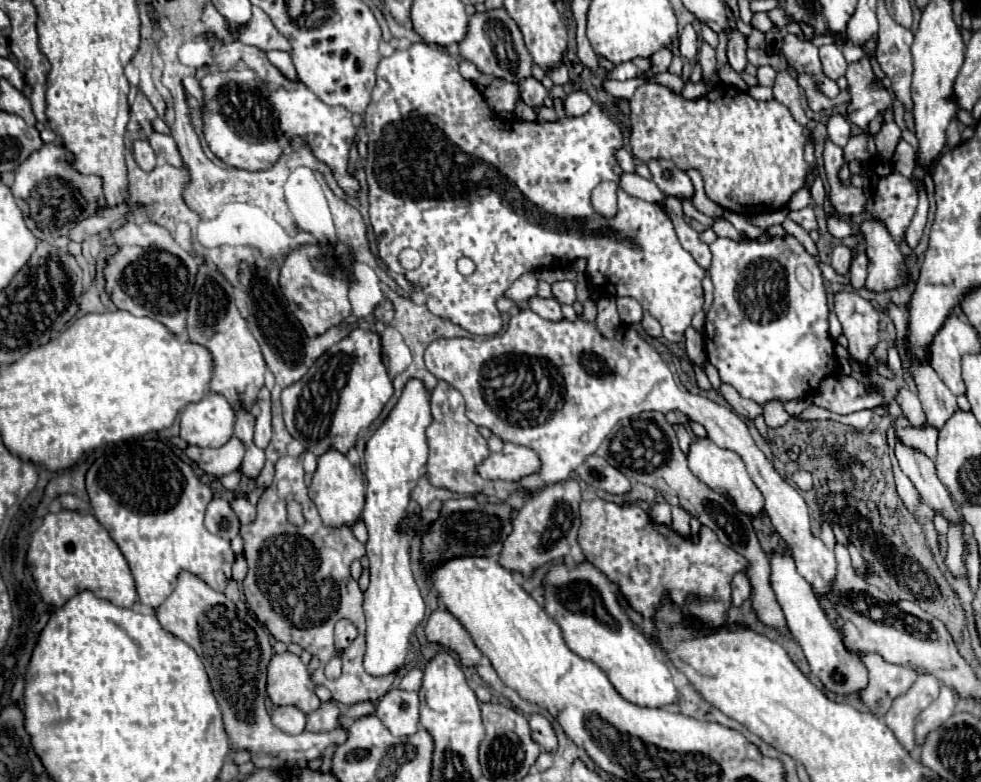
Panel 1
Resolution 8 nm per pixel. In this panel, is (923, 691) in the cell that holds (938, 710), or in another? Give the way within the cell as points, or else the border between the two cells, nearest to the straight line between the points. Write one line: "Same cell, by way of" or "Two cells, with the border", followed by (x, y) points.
Two cells, with the border (918, 748), (915, 737), (915, 727), (917, 724), (917, 719), (919, 718), (921, 711), (924, 711), (939, 696), (940, 688), (942, 687), (942, 685)

